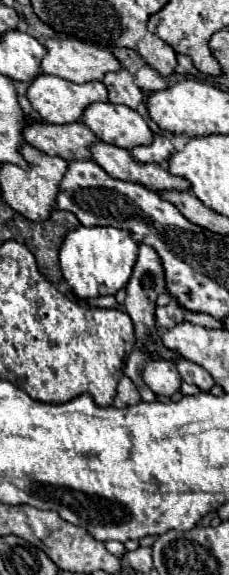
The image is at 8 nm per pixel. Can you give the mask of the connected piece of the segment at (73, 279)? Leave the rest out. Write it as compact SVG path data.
M80 227L70 231L64 239L60 249L60 269L64 279L72 285L74 293L82 299L116 295L116 291L126 287L132 275L136 251L138 243L128 235L128 231L114 227Z

